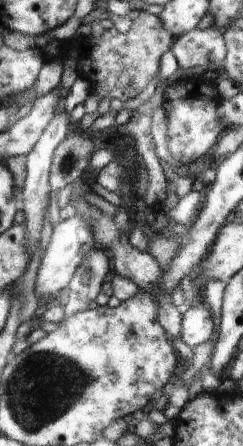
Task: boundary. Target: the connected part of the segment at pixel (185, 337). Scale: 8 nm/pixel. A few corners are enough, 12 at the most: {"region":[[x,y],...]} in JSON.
{"region":[[198,300],[183,314],[187,348],[215,332],[211,310]]}

